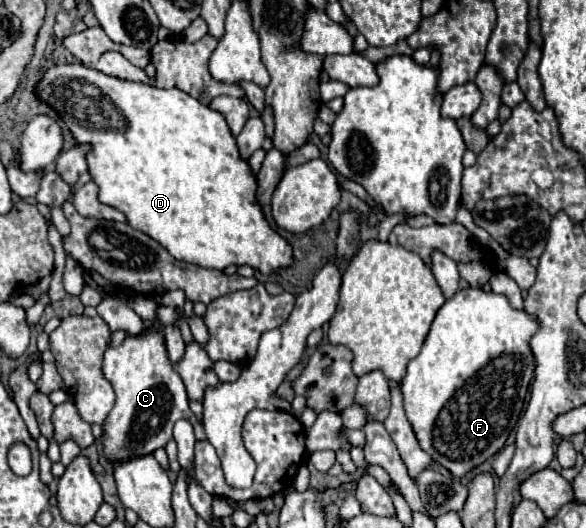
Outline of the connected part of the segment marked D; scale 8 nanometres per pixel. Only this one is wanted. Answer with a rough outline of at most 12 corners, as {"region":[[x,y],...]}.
{"region":[[83,64],[41,100],[89,142],[99,200],[177,260],[271,274],[221,112]]}

